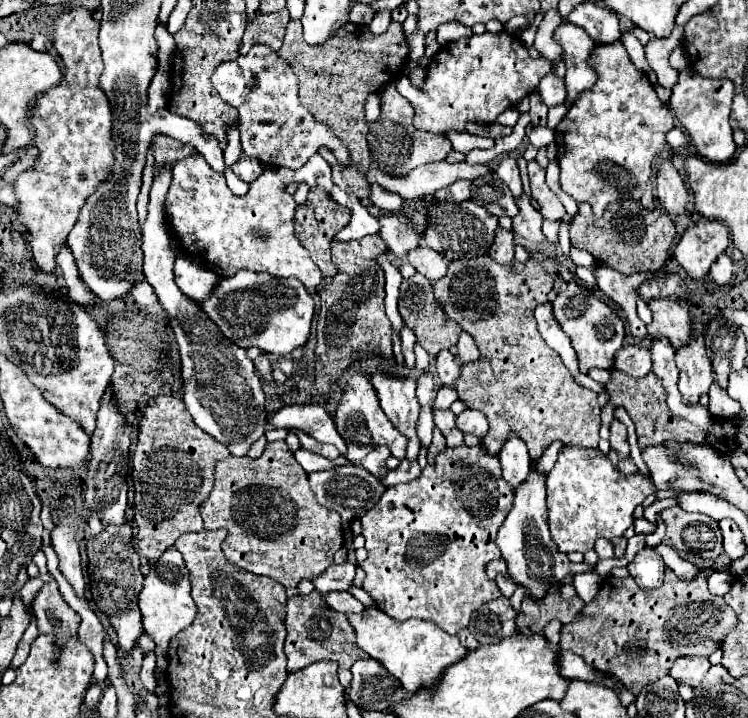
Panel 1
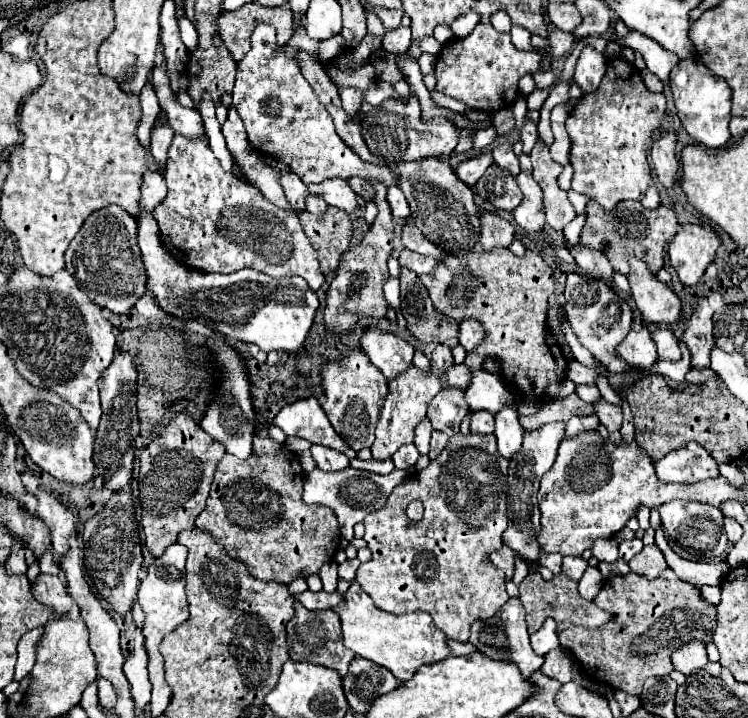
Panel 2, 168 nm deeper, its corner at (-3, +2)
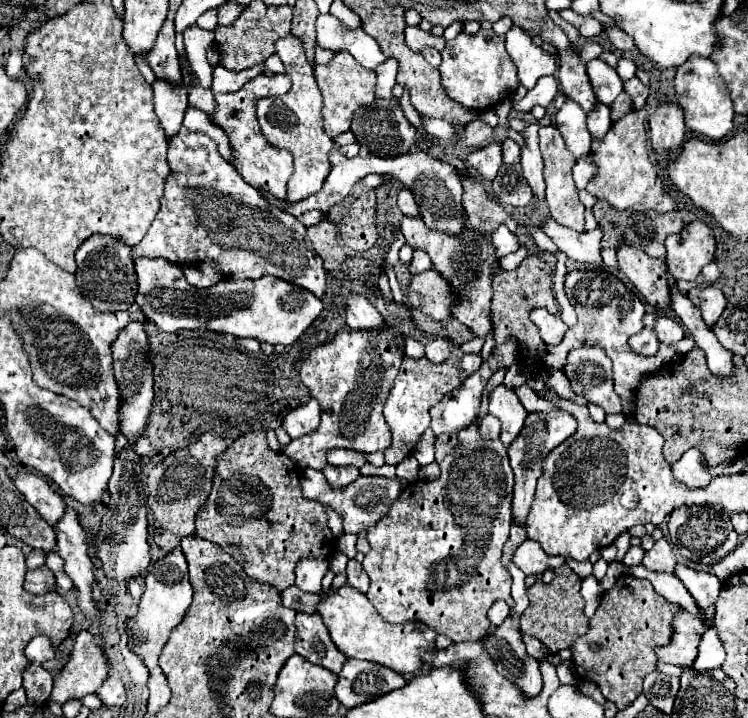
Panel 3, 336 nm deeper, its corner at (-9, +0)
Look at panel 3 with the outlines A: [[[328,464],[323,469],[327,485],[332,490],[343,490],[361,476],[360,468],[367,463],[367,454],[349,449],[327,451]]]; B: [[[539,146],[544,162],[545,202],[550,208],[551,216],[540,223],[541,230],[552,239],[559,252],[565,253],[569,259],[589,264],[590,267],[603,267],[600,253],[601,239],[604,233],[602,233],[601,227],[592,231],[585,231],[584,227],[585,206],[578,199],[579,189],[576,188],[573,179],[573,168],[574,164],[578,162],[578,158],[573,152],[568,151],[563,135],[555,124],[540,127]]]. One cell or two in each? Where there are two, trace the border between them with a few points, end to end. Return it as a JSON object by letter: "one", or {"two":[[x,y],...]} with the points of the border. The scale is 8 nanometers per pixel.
{"A":{"two":[[327,466],[353,465],[359,469]]},"B":{"two":[[550,218],[577,233],[585,231]]}}

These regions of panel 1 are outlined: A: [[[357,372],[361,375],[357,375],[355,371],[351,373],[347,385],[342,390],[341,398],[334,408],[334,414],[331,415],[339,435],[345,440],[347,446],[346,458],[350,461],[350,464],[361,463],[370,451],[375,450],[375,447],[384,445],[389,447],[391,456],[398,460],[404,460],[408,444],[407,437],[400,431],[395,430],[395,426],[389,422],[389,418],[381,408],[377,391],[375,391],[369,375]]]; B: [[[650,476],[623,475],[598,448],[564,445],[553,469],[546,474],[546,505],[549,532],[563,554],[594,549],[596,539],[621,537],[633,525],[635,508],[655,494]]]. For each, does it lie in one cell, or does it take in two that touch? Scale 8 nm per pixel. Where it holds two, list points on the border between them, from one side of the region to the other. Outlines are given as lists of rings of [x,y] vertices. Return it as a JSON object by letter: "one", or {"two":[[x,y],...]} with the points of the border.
{"A":"one","B":"one"}

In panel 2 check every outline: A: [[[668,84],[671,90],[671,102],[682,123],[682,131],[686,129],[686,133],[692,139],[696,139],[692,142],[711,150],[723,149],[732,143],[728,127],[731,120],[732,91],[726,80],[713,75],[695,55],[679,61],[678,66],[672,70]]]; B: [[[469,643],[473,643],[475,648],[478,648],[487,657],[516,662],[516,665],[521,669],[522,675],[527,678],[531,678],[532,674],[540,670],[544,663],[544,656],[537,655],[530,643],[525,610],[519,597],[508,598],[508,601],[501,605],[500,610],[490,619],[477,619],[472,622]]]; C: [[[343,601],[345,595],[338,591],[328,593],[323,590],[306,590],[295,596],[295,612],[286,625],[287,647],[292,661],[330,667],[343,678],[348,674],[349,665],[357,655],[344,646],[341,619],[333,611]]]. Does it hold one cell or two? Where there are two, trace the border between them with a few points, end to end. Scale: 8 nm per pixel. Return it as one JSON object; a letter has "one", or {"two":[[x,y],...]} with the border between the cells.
{"A":"one","B":"one","C":{"two":[[295,600],[299,600],[311,610],[327,608],[332,610]]}}

